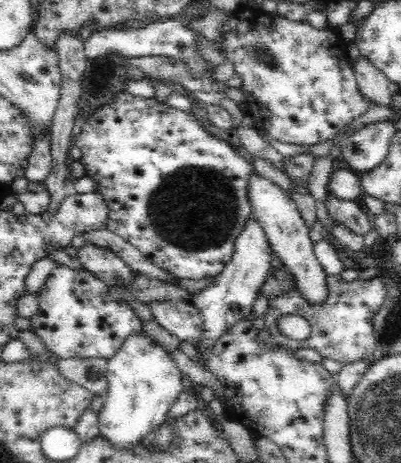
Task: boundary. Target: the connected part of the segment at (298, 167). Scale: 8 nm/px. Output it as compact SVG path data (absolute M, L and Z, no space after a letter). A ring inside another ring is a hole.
M309 151L288 157L281 156L280 168L291 180L296 193L301 194L301 196L310 194L309 176L312 173L316 160L321 157Z

